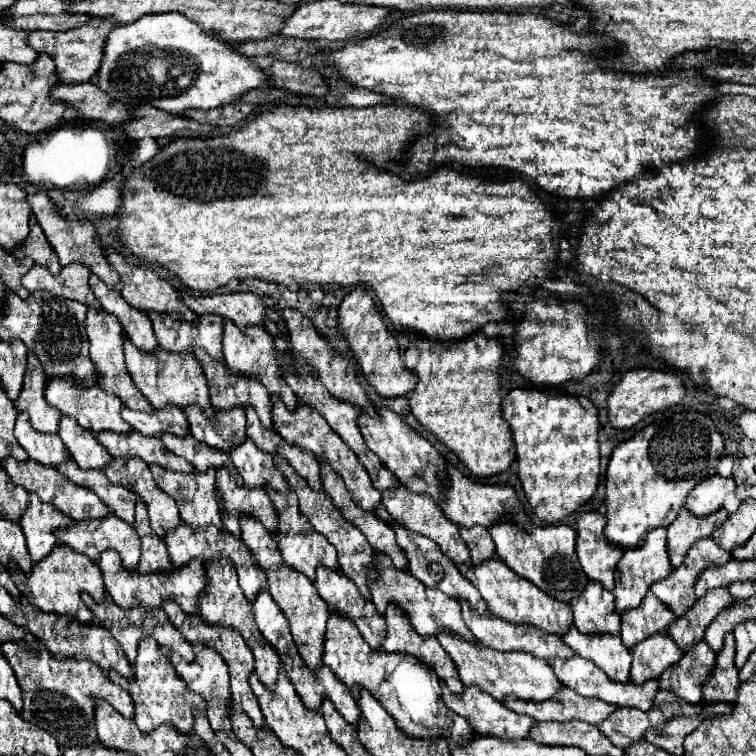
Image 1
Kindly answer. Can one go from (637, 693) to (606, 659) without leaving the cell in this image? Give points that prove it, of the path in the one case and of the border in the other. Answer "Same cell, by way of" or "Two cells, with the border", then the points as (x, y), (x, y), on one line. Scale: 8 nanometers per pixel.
Two cells, with the border (577, 655), (594, 662), (610, 678), (616, 679), (618, 682), (626, 683), (631, 681)

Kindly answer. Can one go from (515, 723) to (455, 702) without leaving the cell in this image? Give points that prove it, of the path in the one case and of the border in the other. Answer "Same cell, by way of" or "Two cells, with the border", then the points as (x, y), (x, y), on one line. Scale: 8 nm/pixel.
Same cell, by way of (510, 716), (468, 712)

